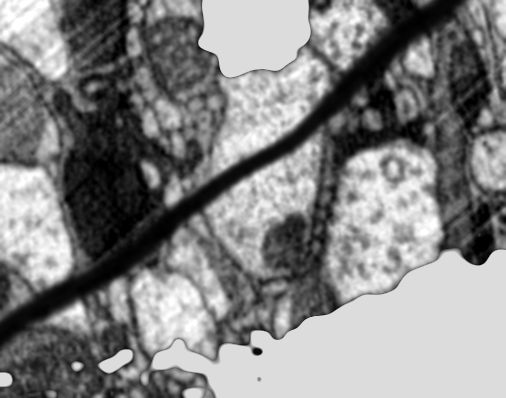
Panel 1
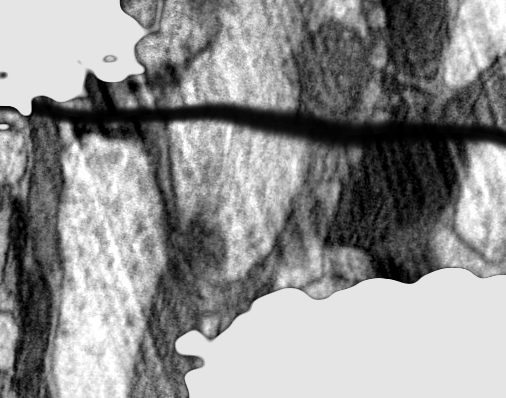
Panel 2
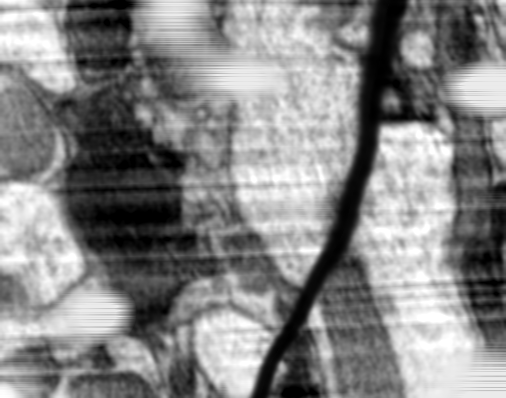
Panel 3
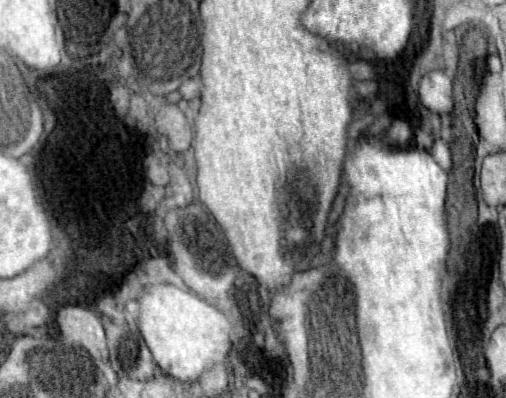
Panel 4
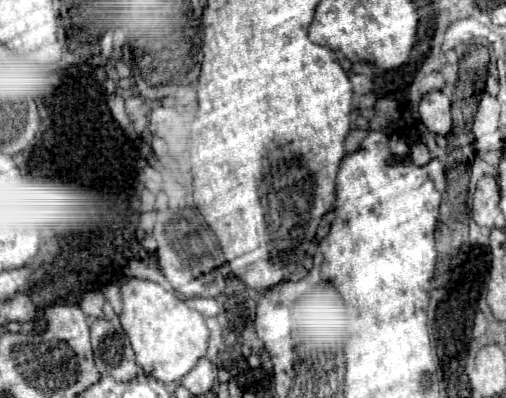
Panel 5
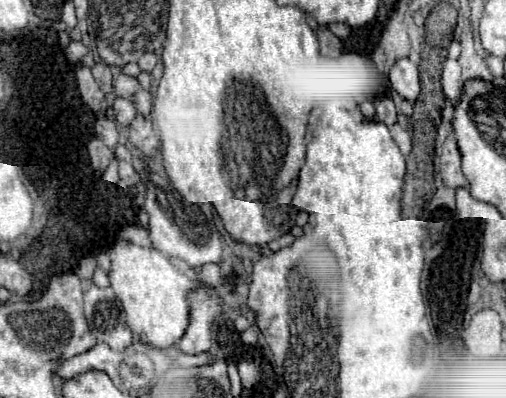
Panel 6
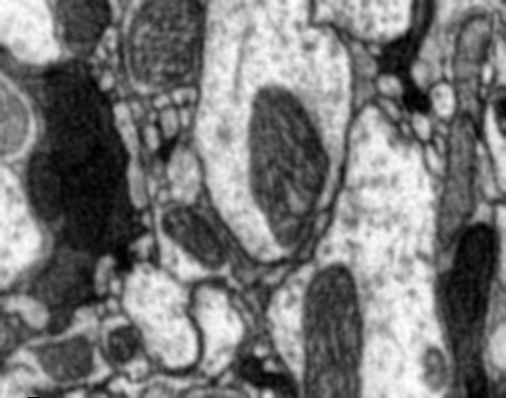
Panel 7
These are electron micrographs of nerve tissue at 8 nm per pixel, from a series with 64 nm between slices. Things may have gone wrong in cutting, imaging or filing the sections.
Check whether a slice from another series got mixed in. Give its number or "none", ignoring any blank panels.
none

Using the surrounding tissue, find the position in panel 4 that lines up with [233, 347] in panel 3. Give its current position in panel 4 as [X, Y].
[183, 329]

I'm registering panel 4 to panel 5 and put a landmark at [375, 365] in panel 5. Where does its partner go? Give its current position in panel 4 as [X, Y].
[390, 350]

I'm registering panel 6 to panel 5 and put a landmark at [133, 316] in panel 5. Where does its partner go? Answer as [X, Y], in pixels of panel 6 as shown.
[129, 284]

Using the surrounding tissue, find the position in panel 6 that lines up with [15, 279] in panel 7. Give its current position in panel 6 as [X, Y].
[0, 245]

